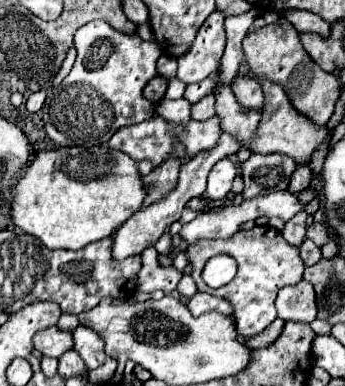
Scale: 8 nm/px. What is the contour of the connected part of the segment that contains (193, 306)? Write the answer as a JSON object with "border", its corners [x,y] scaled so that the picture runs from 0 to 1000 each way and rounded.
{"border":[[[571,759],[565,769],[554,769],[548,775],[548,806],[554,806],[554,816],[565,816],[565,821],[577,821],[577,816],[588,816],[588,811],[600,811],[600,806],[635,806],[635,811],[646,811],[646,816],[670,816],[670,790],[664,790],[664,780],[652,780],[652,775],[635,775],[635,769],[612,769],[606,759]]]}

